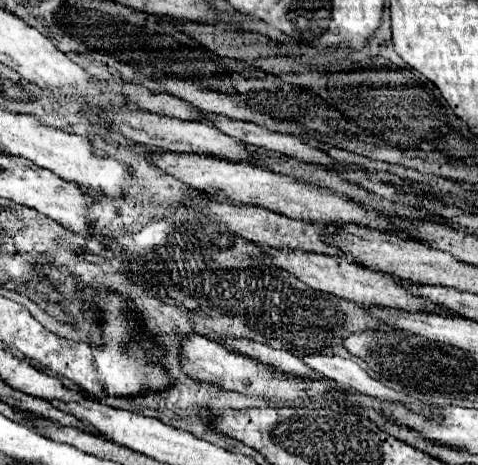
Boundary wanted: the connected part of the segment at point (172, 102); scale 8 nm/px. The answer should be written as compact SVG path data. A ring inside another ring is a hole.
M125 85L121 89L121 95L129 101L133 101L139 109L145 111L153 111L159 115L167 115L167 117L179 117L179 119L195 119L201 113L189 105L187 101L167 95L167 93L159 93L159 91L149 91L141 85Z

